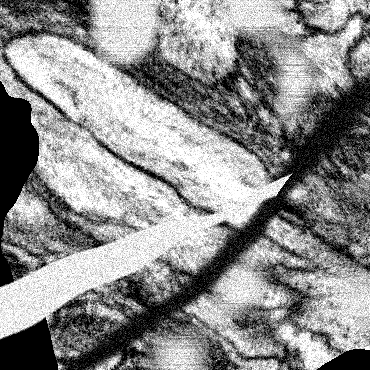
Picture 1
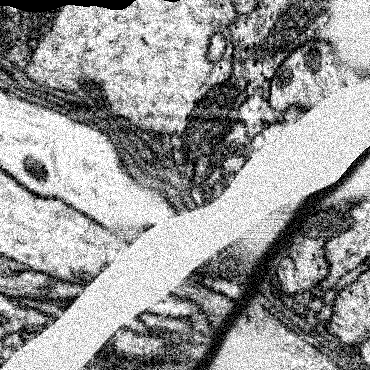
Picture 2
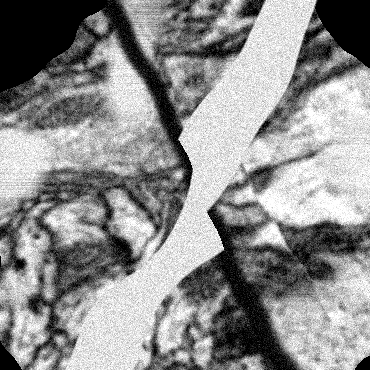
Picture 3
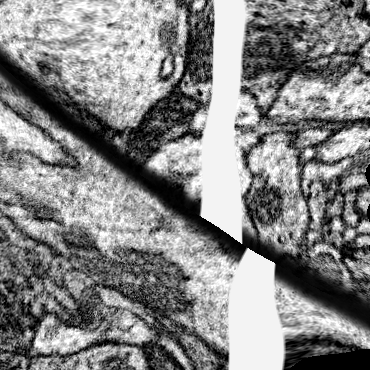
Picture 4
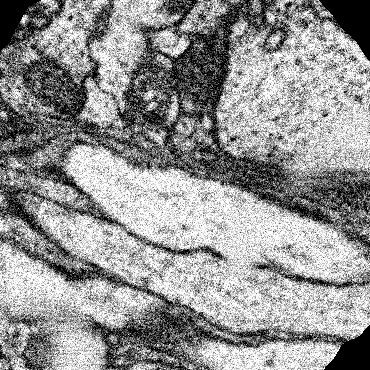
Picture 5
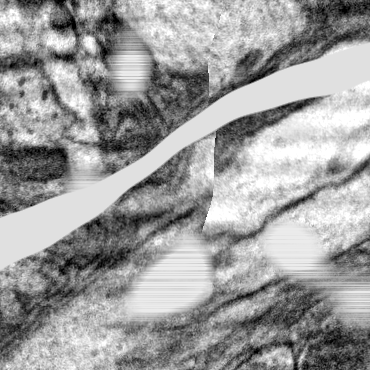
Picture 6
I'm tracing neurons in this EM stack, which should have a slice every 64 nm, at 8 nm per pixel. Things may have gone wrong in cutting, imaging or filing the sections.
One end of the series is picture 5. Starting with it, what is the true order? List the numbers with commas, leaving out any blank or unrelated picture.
5, 1, 6, 2, 3, 4

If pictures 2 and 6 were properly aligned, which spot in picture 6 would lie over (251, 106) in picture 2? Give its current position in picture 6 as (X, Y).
(94, 51)

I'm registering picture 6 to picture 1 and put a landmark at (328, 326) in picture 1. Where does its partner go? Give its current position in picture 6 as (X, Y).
(96, 359)

